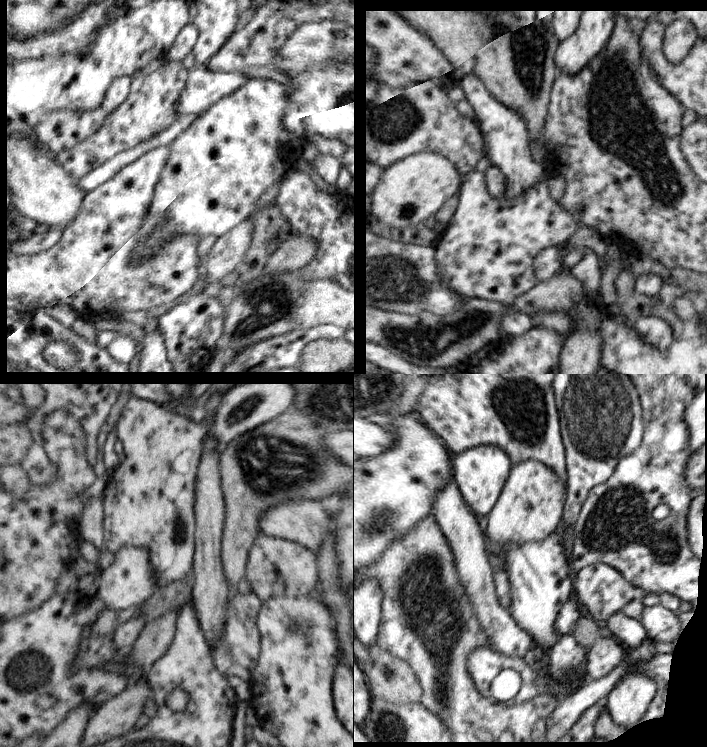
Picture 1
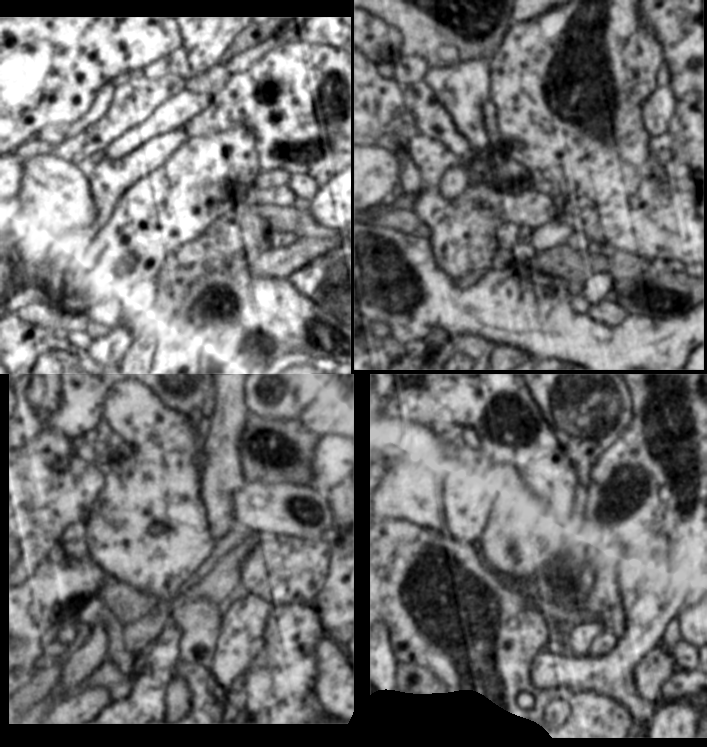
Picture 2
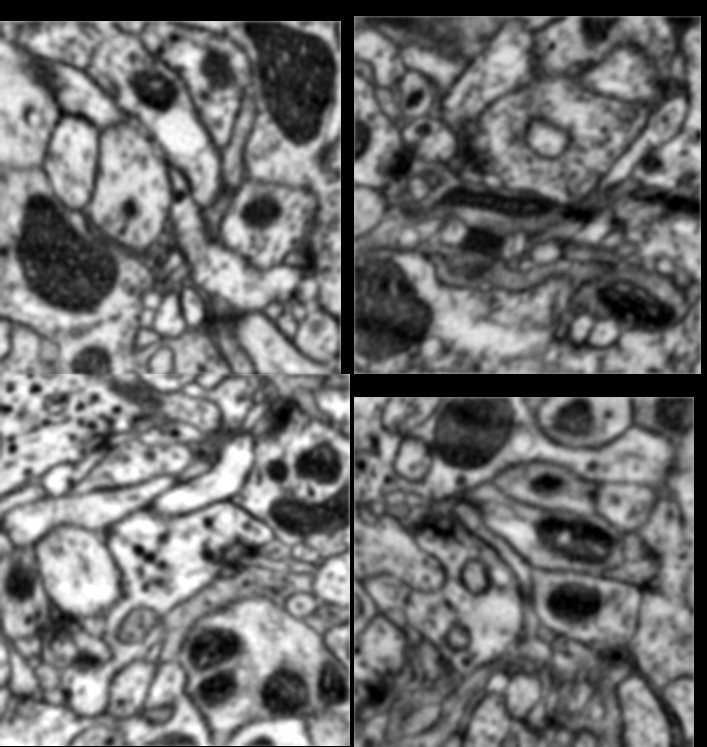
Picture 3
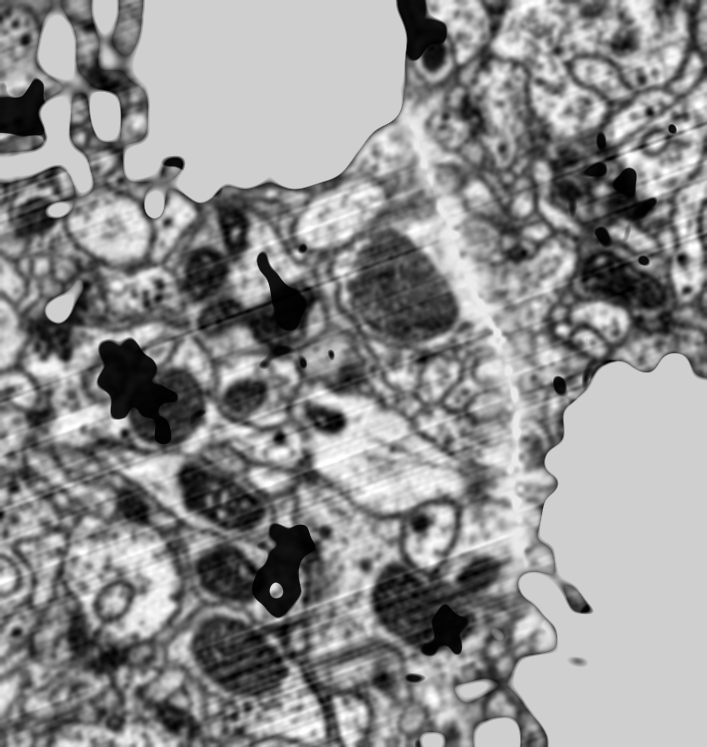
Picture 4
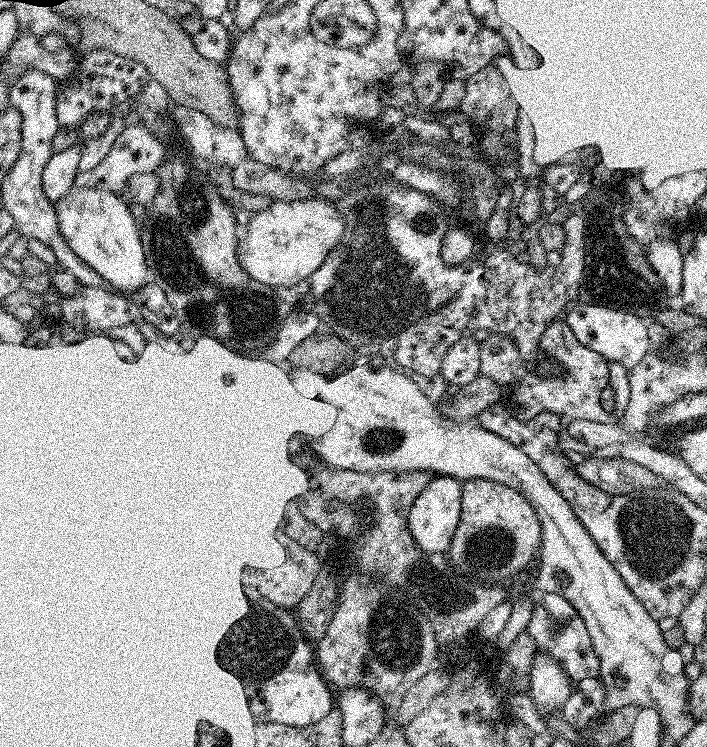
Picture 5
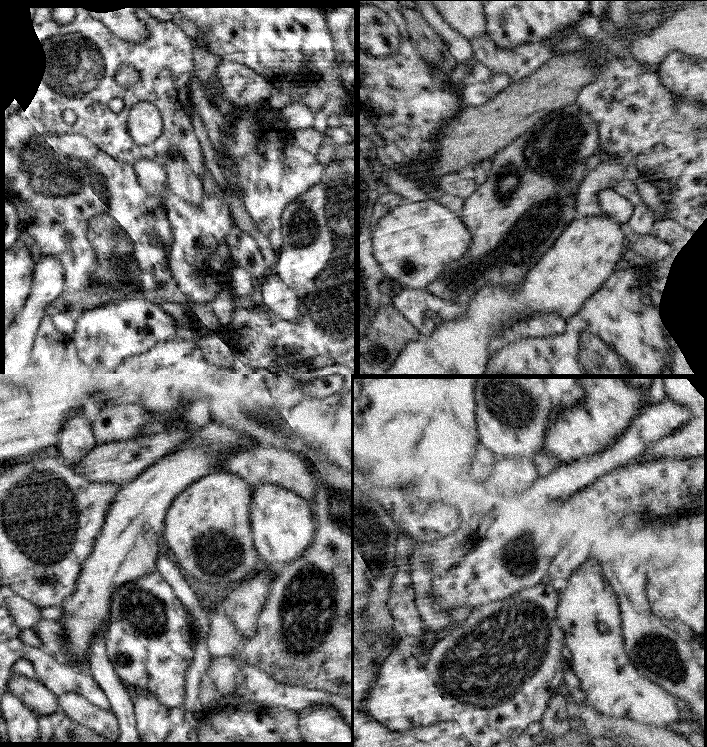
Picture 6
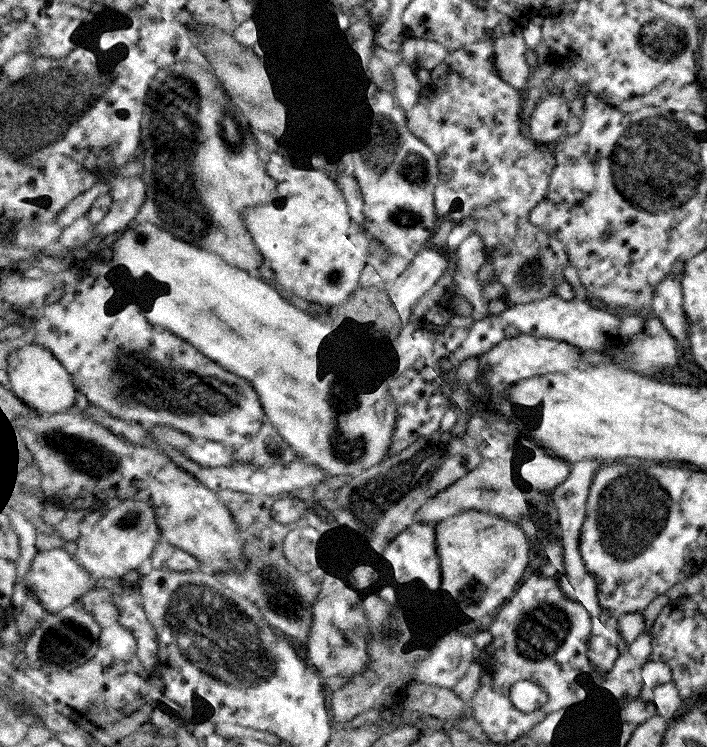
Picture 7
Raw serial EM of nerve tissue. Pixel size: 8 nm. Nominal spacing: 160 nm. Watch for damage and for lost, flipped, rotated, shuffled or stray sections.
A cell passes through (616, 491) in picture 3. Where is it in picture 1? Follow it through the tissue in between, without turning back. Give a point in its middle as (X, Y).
(365, 437)

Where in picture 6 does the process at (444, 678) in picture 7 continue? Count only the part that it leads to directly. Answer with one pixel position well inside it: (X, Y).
(221, 640)

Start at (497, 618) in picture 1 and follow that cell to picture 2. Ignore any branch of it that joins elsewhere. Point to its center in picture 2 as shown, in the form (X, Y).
(407, 492)

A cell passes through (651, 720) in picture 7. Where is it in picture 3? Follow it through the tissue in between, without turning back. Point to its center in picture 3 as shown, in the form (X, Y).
(320, 337)

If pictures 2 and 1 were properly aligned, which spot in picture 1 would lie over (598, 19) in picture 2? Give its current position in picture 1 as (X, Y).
(625, 46)

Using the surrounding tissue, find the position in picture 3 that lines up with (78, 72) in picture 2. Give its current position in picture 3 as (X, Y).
(80, 421)

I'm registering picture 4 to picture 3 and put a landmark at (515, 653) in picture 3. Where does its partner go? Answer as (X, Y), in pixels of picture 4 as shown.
(172, 625)

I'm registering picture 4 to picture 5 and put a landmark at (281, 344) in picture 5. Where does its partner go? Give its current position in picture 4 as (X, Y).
(305, 323)

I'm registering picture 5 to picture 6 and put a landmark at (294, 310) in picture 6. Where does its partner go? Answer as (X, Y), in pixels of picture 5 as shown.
(433, 286)

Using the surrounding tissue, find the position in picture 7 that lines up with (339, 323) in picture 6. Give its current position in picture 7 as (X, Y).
(389, 279)

